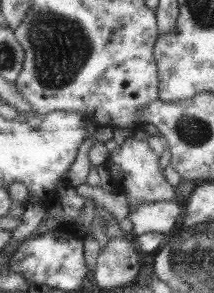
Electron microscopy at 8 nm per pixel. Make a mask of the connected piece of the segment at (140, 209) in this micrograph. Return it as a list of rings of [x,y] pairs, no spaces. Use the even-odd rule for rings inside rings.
[[[163,200],[141,204],[129,213],[134,224],[133,235],[145,236],[146,233],[166,233],[171,235],[185,211],[183,201]]]

